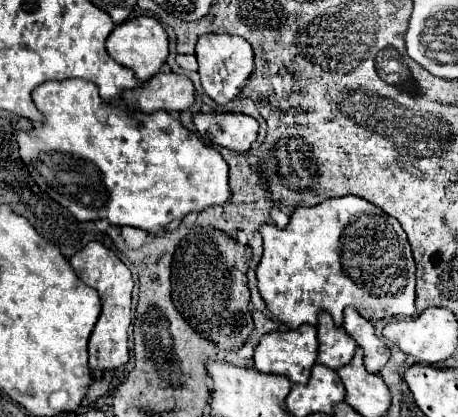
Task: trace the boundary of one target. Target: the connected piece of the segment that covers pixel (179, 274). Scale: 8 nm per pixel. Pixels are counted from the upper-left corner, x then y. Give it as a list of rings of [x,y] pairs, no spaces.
[[[194,227],[178,245],[172,259],[172,297],[174,307],[196,327],[212,327],[214,341],[222,349],[240,349],[246,337],[252,333],[252,317],[248,311],[250,289],[246,285],[248,261],[252,259],[252,249],[240,245],[236,239],[228,237],[224,231],[206,227]]]

